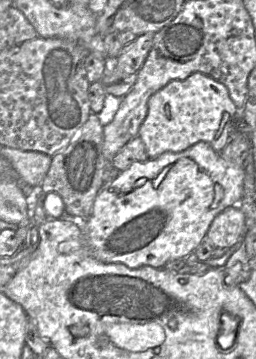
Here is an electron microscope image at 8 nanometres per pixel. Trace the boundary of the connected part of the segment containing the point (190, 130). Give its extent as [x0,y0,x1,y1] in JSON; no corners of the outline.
[138,72,236,158]

